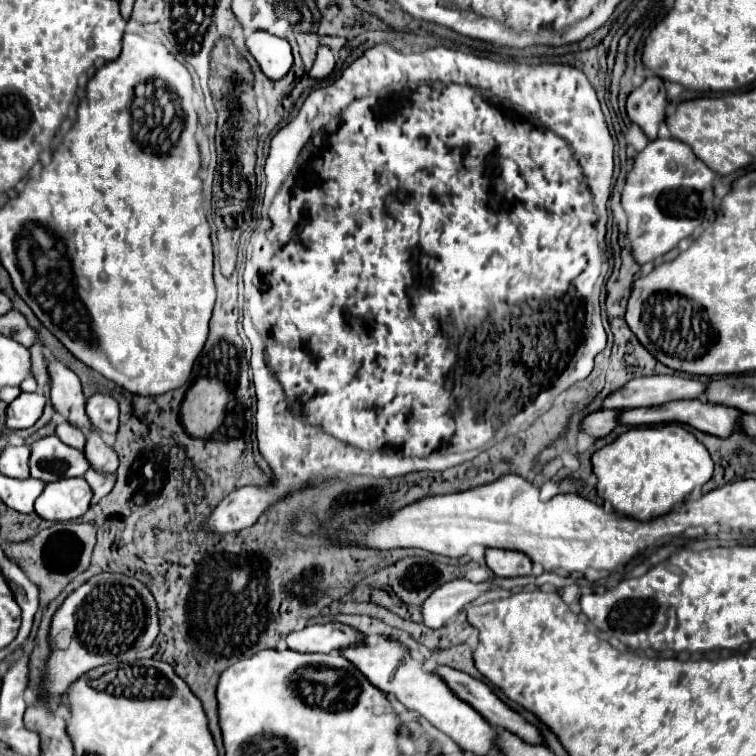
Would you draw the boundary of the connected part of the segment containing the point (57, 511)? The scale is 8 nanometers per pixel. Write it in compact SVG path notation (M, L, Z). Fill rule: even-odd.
M82 478L56 480L36 500L36 514L44 520L74 520L90 508L92 490Z

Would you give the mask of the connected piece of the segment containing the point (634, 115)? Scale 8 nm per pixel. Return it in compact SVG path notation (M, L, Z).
M658 76L648 78L640 88L632 90L626 102L626 112L634 124L638 124L650 140L656 140L658 126L664 122L664 112L668 106L664 80Z

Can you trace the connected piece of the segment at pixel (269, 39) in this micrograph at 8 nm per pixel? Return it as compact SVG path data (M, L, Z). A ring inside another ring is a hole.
M258 30L246 38L246 48L258 62L262 74L272 82L284 78L292 66L292 50L284 38Z

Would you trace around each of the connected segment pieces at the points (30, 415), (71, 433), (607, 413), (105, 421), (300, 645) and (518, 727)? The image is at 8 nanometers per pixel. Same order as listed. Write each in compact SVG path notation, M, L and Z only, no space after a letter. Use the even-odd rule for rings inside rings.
M22 392L14 402L8 404L6 426L10 430L30 428L42 416L42 408L44 408L44 396L40 392L34 392L34 394Z
M62 422L62 424L56 426L56 436L58 436L64 444L68 444L68 446L84 450L86 440L84 440L84 434L82 434L76 426L72 426L72 424L68 424L68 422Z
M602 408L598 412L592 412L584 418L582 430L588 434L594 434L598 438L610 434L616 426L618 426L618 418L620 418L622 410L620 408Z
M92 394L86 400L86 414L96 430L112 436L118 432L118 404L112 396Z
M328 622L322 626L306 626L288 634L286 644L294 652L332 652L356 646L362 638L350 626Z
M436 666L436 672L442 676L442 680L452 688L452 692L472 704L472 708L476 708L492 726L496 728L504 728L516 736L520 736L526 744L536 744L536 746L546 746L540 730L536 726L532 726L530 722L526 722L516 710L512 710L508 704L504 704L484 682L458 672L454 668L442 668Z

